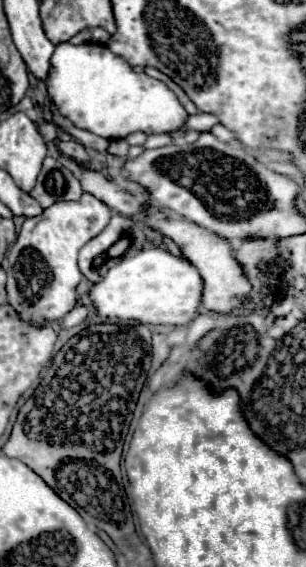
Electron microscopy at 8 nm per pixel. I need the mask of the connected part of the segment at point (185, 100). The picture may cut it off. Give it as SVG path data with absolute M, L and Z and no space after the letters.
M157 71L157 73L155 73L155 75L151 75L151 77L153 77L153 79L163 81L163 83L165 83L165 85L167 85L167 87L169 87L169 89L171 89L175 95L177 95L177 99L179 99L179 101L181 101L181 105L185 107L187 115L195 115L195 113L197 113L197 107L193 105L193 101L191 101L191 99L185 95L185 91L183 91L183 89L181 89L177 83L173 83L173 81L171 81L167 75L163 75L163 73L159 73L159 71Z

